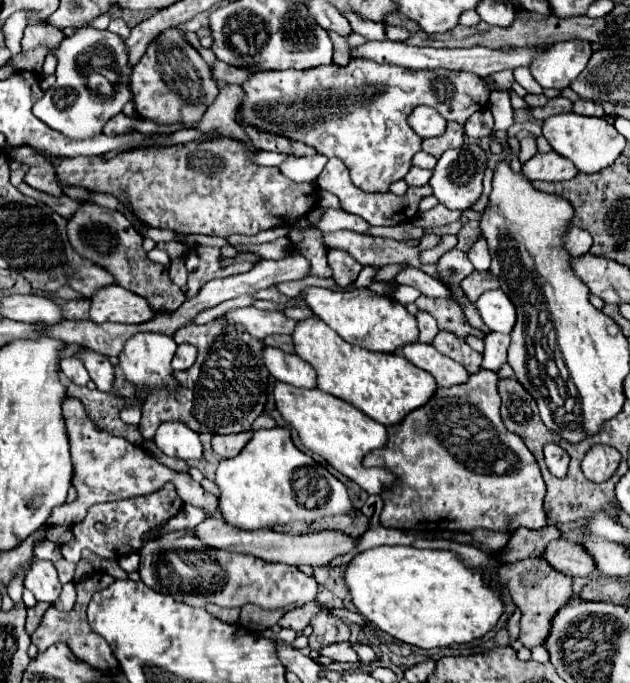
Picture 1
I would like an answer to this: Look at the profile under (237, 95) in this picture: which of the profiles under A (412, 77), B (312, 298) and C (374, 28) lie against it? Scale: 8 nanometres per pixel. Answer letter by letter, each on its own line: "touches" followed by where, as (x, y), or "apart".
A: touches (242, 101)
B: apart
C: apart

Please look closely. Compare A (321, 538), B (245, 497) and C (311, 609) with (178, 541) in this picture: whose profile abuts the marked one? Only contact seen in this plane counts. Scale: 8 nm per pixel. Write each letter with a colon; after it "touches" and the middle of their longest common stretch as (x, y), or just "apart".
A: touches (240, 552)
B: apart
C: touches (302, 605)

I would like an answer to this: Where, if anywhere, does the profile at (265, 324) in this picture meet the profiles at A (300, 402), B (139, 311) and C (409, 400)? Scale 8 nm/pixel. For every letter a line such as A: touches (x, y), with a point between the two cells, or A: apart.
A: apart
B: apart
C: touches (294, 327)

